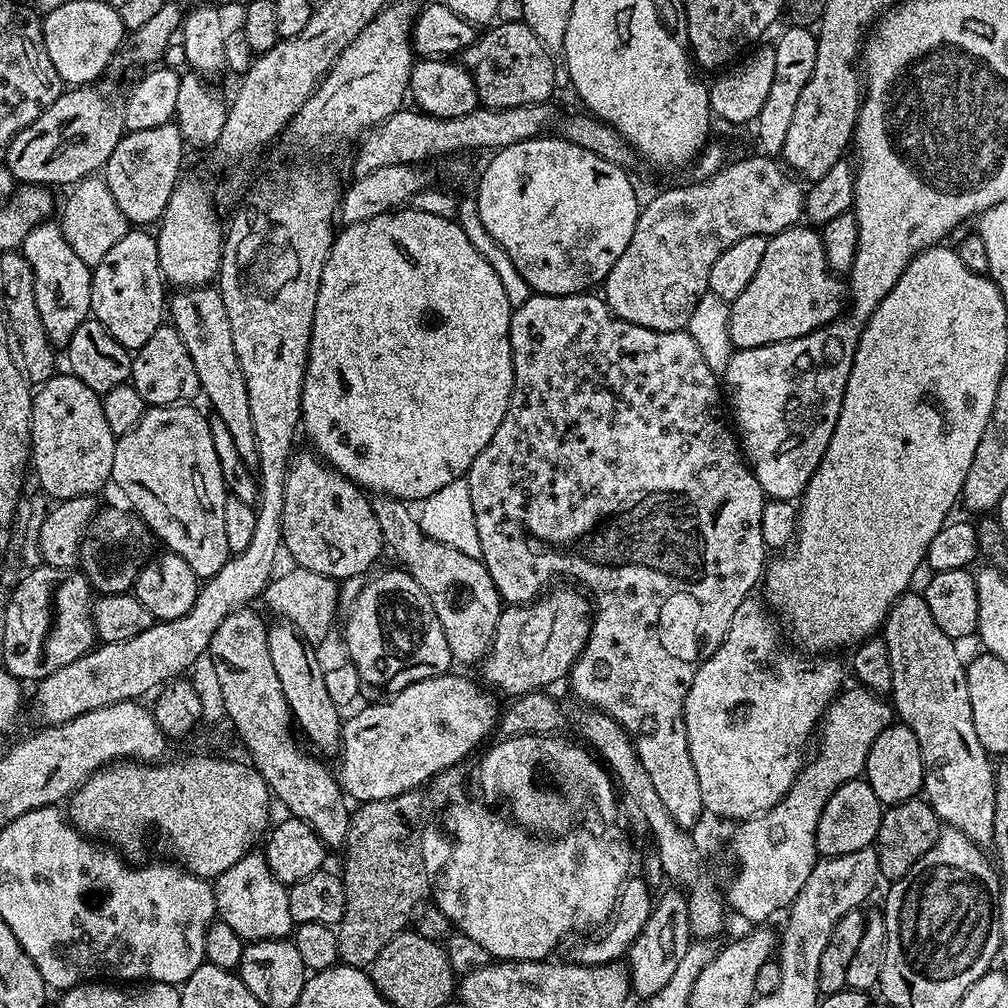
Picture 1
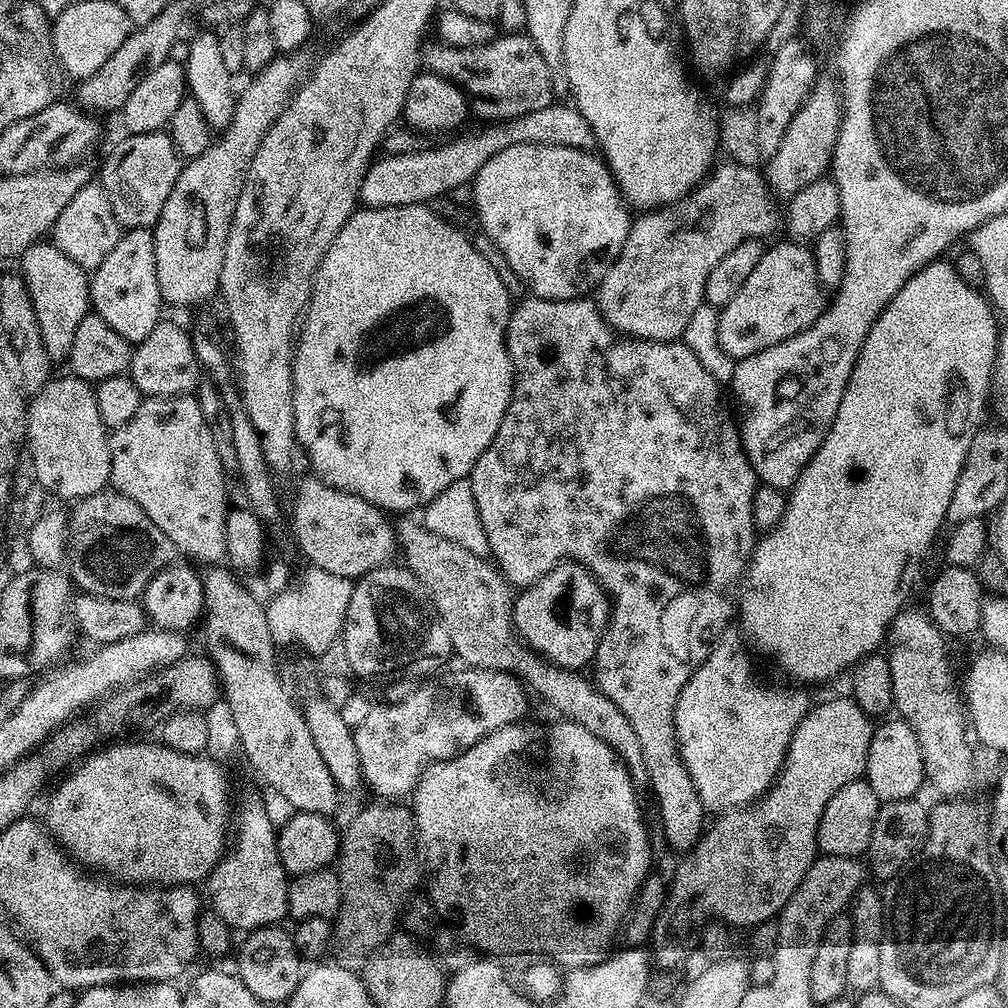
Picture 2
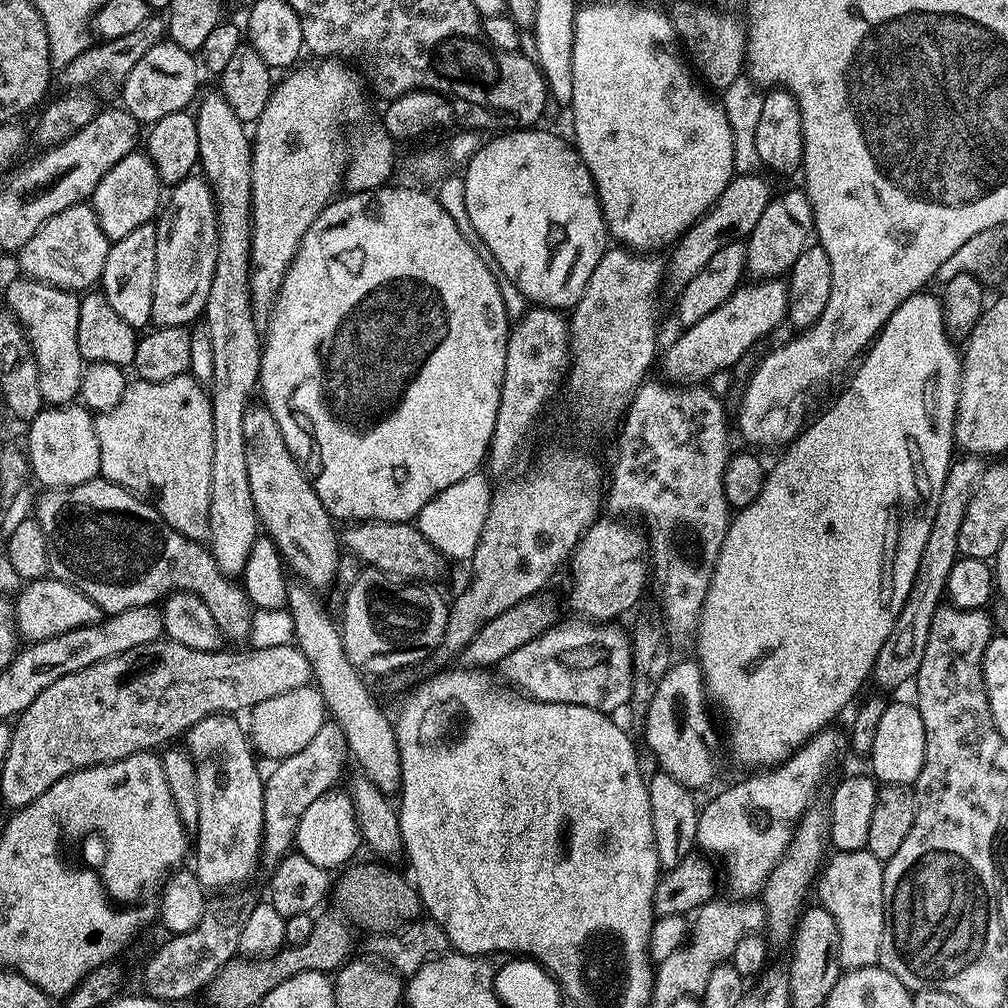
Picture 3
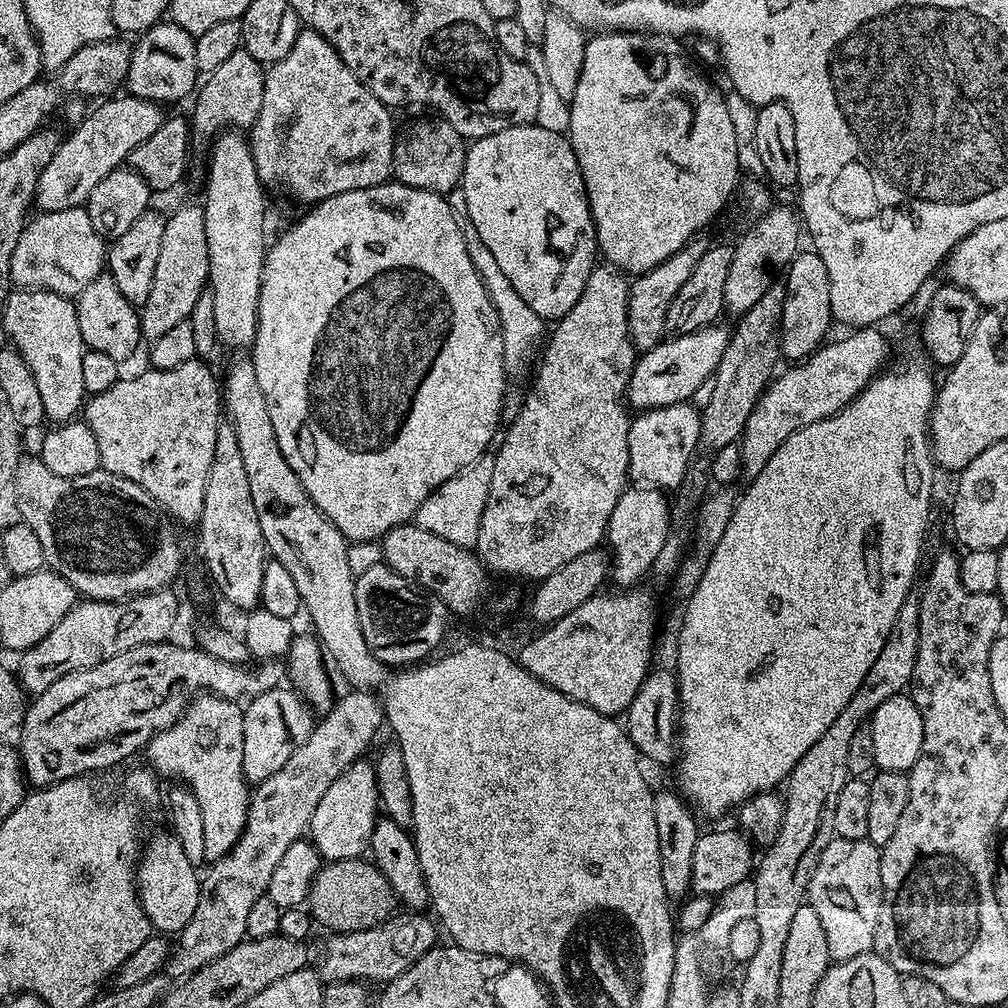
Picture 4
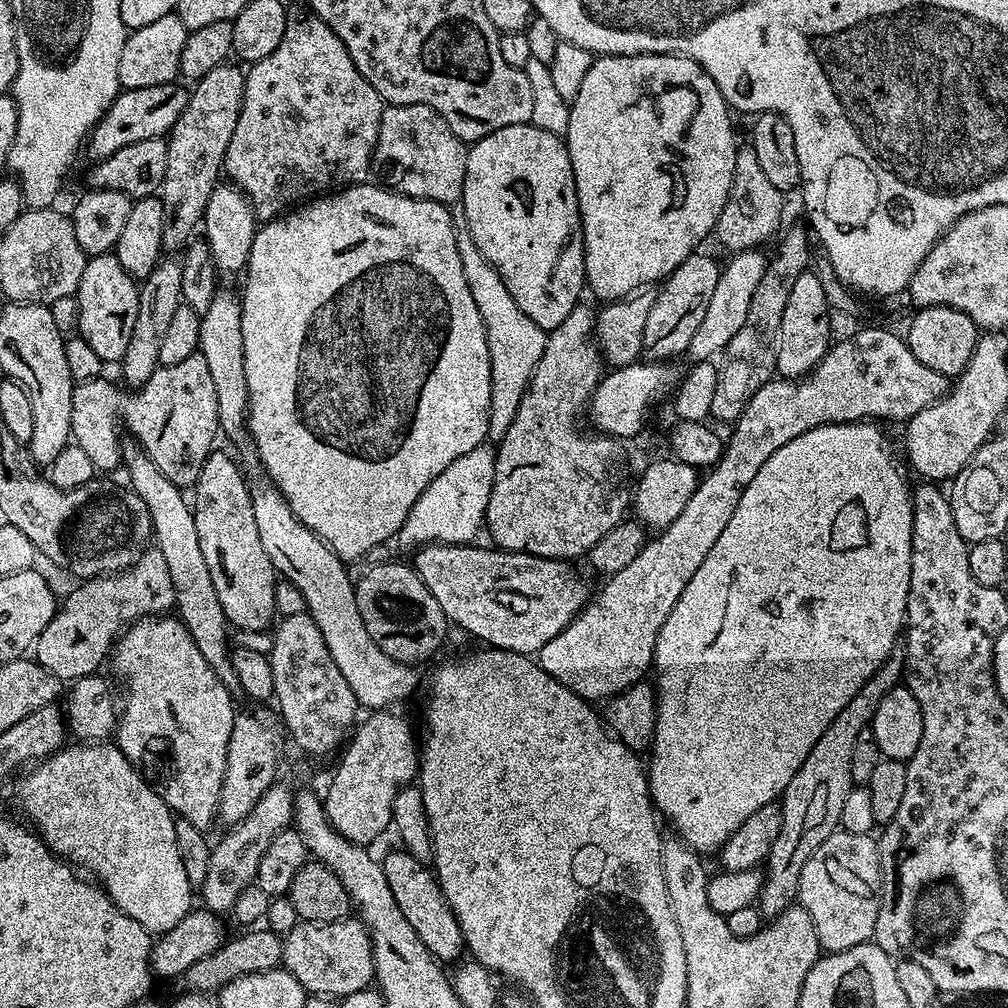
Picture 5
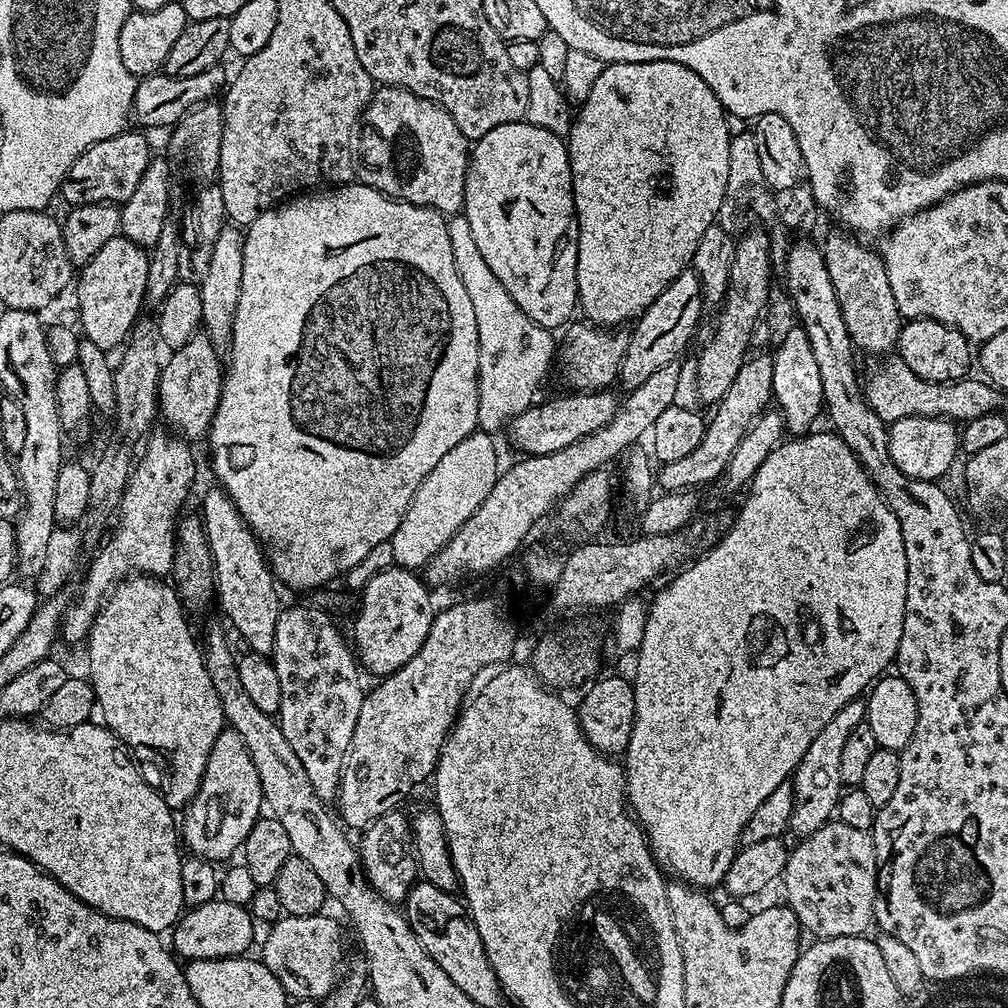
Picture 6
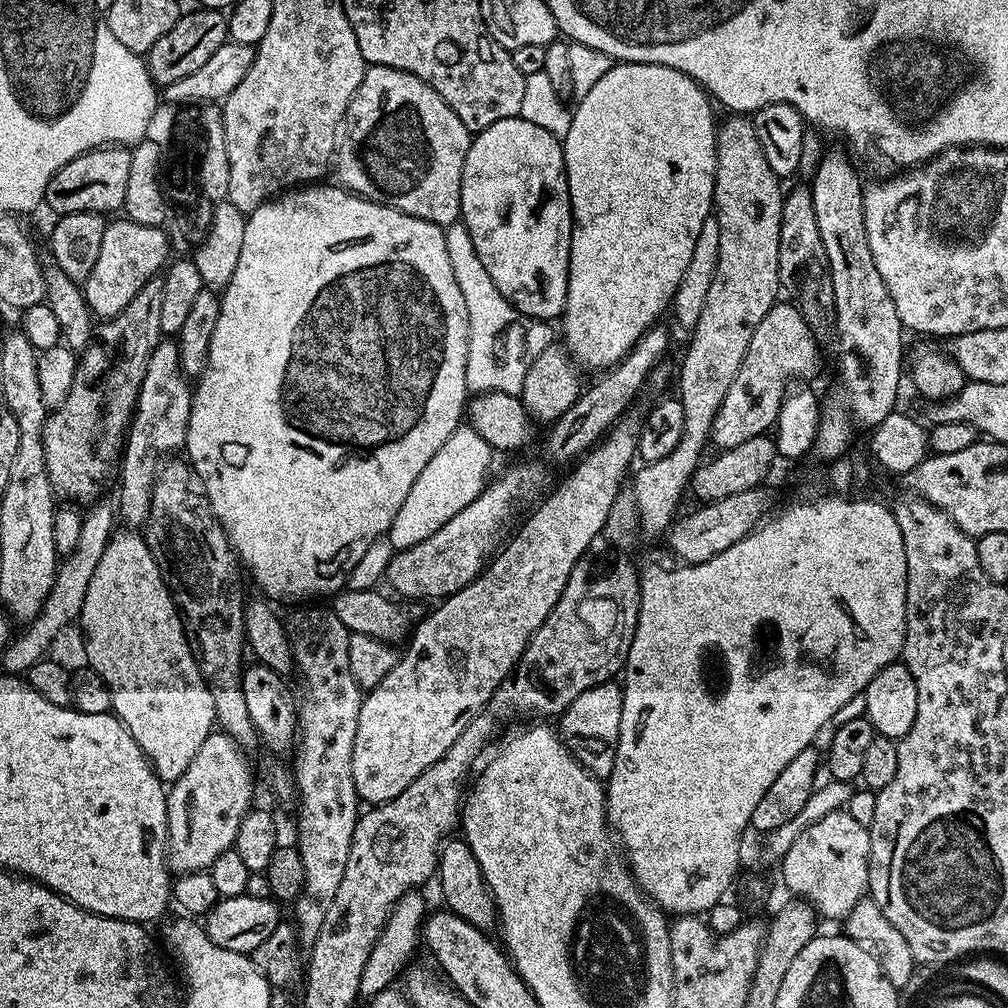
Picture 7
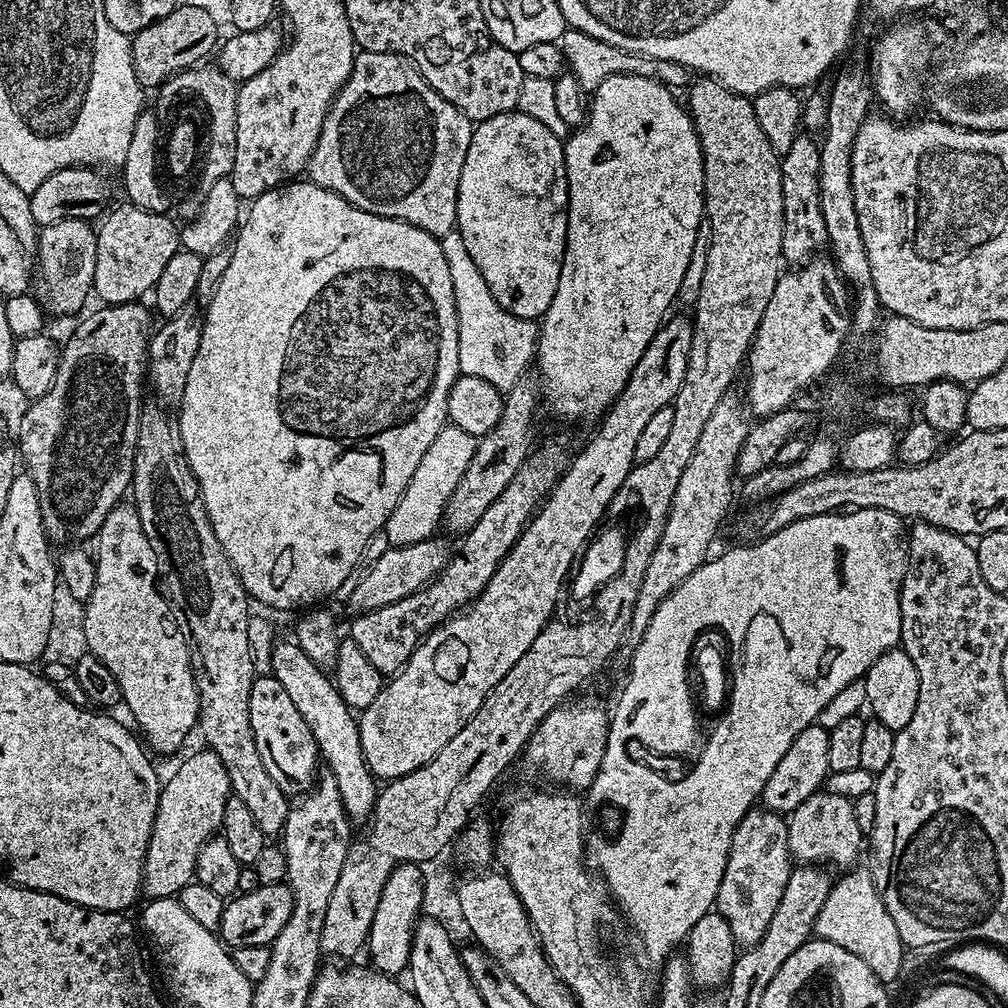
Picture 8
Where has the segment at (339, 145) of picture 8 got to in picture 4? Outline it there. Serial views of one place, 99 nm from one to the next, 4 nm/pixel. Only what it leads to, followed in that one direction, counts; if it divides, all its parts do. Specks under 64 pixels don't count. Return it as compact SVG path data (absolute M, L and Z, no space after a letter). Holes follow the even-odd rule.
M442 118L436 120L416 120L402 127L396 133L396 145L392 155L392 170L401 184L448 194L452 187L461 183L464 174L466 141L463 136Z

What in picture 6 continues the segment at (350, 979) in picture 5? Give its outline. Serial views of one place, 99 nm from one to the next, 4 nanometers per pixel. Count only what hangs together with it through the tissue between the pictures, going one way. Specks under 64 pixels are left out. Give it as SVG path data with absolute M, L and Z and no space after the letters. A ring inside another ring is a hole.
M322 912L306 917L283 915L267 929L260 959L278 978L291 999L322 1000L337 983L340 972L338 964L342 956L342 932L332 917L324 915Z

